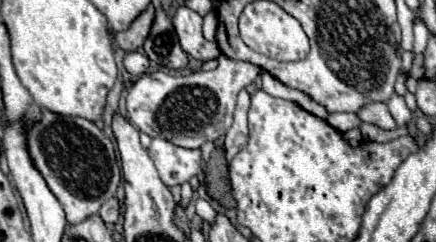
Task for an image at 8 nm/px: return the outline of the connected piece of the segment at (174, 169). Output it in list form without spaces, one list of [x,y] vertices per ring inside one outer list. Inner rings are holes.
[[[154,138],[148,156],[154,160],[156,170],[166,186],[184,184],[202,172],[202,152],[198,148],[188,150],[174,146],[168,140]]]

